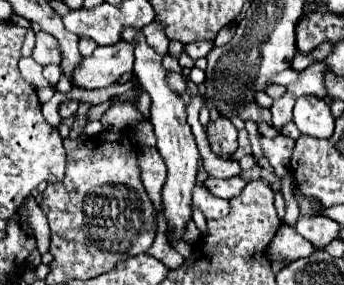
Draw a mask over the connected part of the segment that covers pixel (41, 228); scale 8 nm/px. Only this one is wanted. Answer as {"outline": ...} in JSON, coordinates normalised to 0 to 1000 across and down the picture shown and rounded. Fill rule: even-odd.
{"outline":[[[99,695],[76,702],[76,737],[87,751],[87,793],[93,793],[105,849],[110,849],[110,884],[128,891],[128,884],[140,884],[140,863],[145,863],[145,800],[140,800],[134,751],[116,737],[116,723],[105,716]]]}

